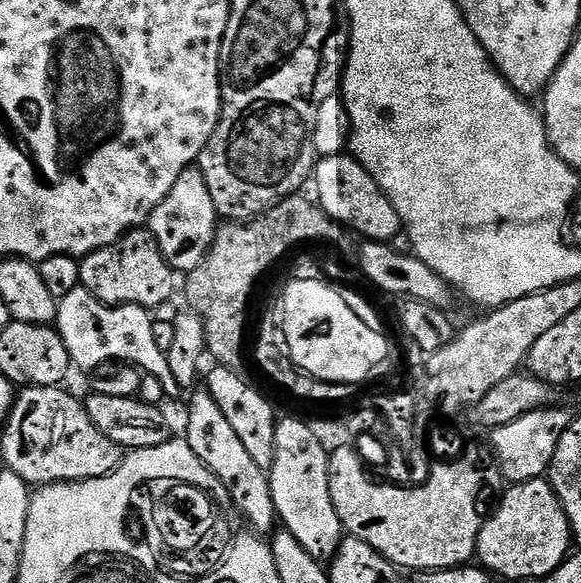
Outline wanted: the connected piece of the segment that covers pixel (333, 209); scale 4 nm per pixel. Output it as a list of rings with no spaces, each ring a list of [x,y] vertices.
[[[353,156],[321,158],[313,170],[312,181],[318,184],[316,201],[326,215],[347,230],[355,229],[362,239],[386,243],[397,233],[403,232],[404,226],[396,207],[374,182],[369,171]]]

